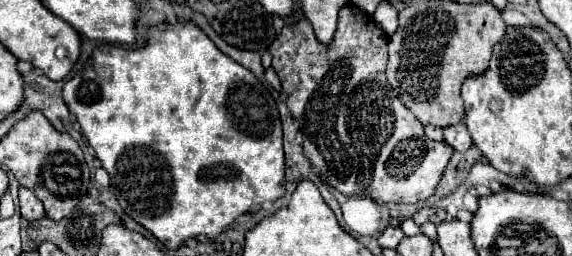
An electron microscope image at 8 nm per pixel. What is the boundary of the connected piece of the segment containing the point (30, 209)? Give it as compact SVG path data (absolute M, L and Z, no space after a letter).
M19 188L19 206L21 206L21 216L27 220L39 220L45 216L41 200L27 188Z

